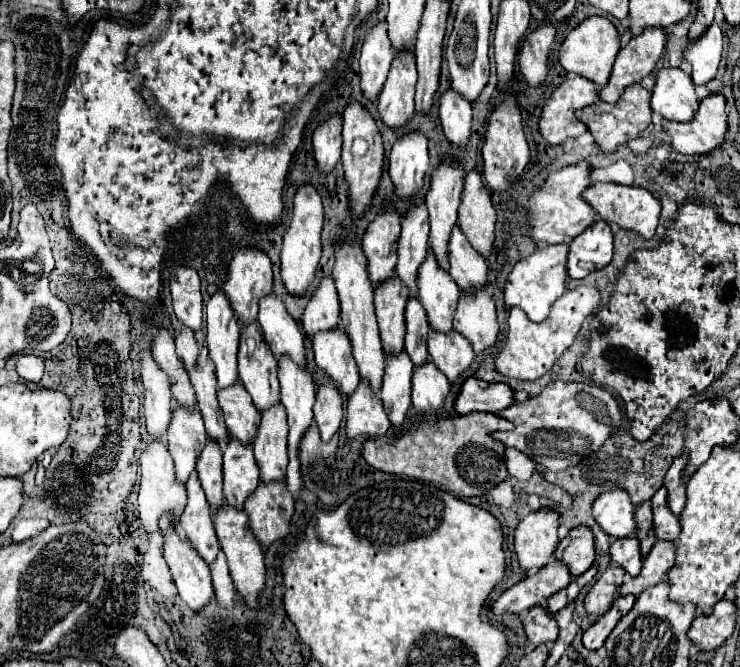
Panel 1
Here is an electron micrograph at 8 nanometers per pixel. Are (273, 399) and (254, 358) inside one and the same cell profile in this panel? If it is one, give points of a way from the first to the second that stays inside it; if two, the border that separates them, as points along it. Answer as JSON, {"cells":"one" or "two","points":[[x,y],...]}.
{"cells":"one","points":[[270,399]]}

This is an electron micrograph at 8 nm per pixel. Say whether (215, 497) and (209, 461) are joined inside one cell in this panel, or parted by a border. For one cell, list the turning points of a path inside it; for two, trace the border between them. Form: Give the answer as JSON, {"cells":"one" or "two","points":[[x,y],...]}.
{"cells":"one","points":[[212,494]]}

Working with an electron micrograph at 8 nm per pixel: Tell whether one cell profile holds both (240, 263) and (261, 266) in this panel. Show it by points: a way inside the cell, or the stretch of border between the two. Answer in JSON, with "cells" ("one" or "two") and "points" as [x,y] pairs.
{"cells":"one","points":[[251,265]]}

